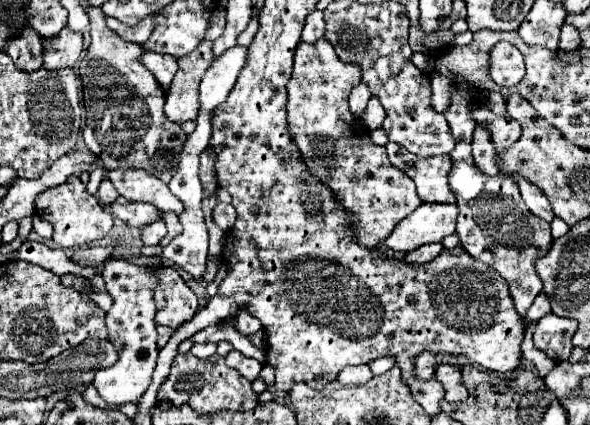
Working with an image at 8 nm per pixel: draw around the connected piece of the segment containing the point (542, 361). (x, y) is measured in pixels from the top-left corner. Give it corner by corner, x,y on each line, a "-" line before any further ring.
524,318
526,324
524,324
524,340
522,340
522,356
526,360
530,360
536,370
538,370
538,376
544,378
552,368
554,368
554,360
550,360
546,354
542,354
538,348
534,348
532,344
532,332
536,328
534,322
530,322
530,318

